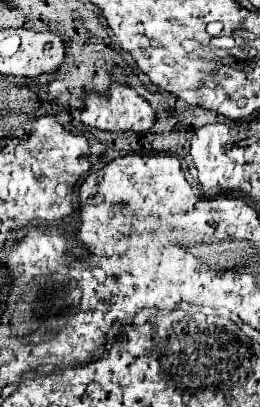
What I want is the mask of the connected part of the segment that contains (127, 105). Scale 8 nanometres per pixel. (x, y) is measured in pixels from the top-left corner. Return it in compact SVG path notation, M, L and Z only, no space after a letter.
M113 83L111 95L87 95L85 111L81 115L85 125L105 131L133 131L143 133L155 121L153 107L133 89Z

